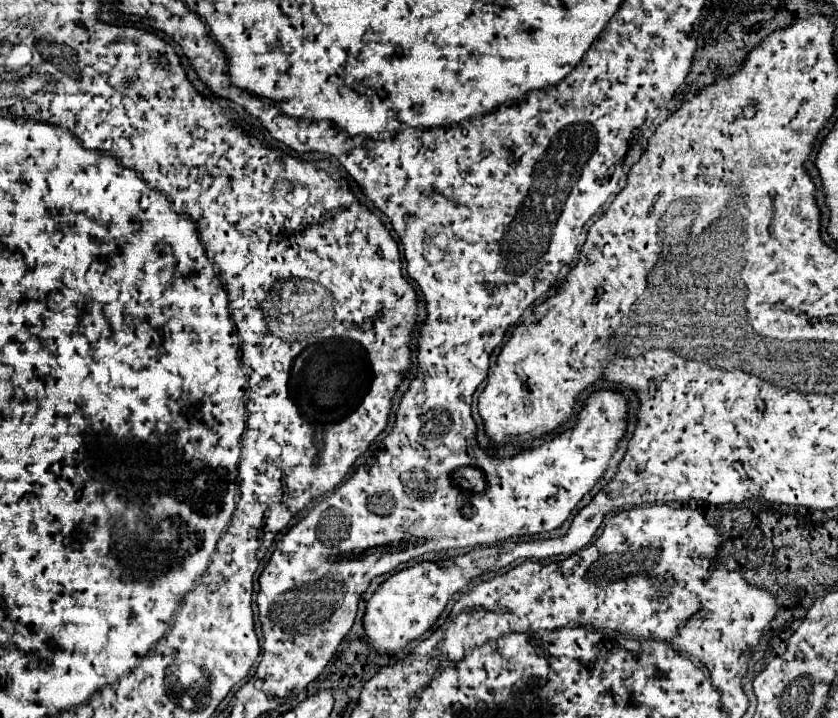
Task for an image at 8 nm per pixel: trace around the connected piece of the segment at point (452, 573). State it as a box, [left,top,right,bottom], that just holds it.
[363,549,483,653]

